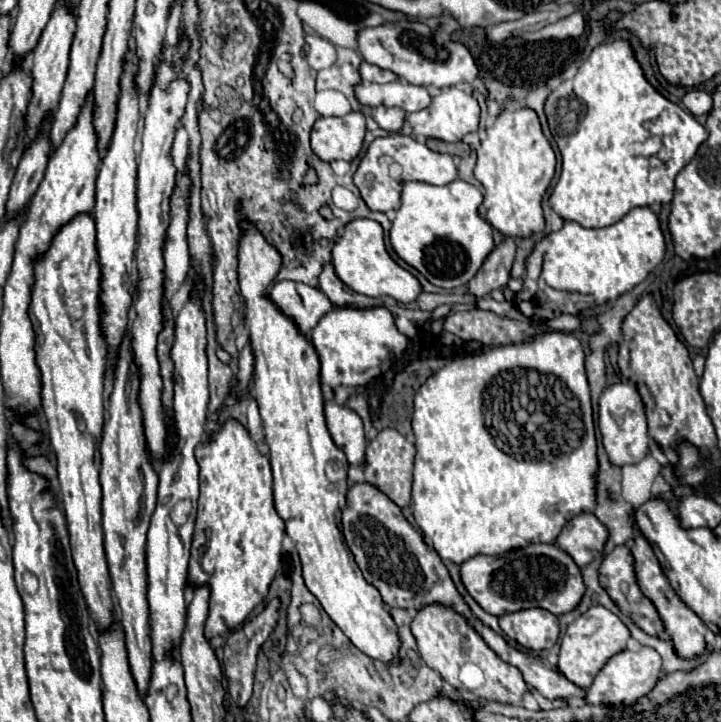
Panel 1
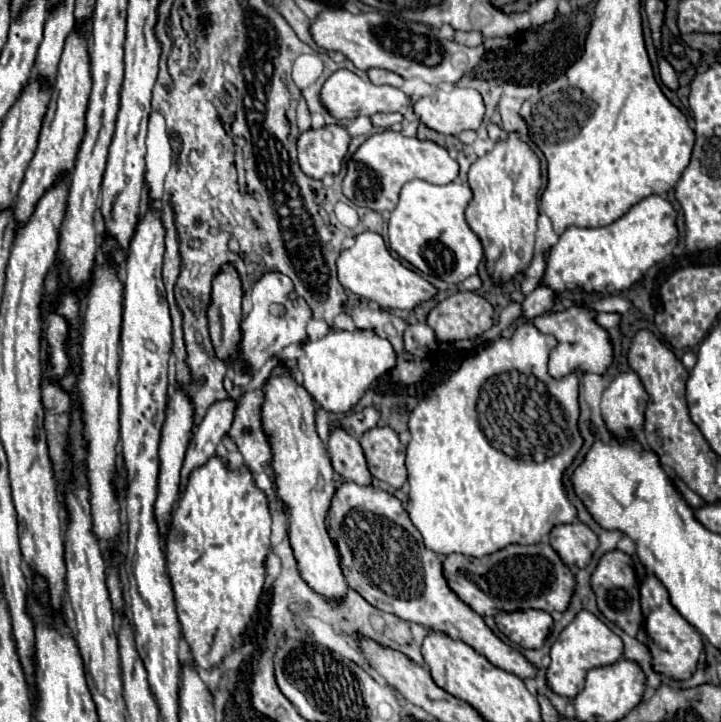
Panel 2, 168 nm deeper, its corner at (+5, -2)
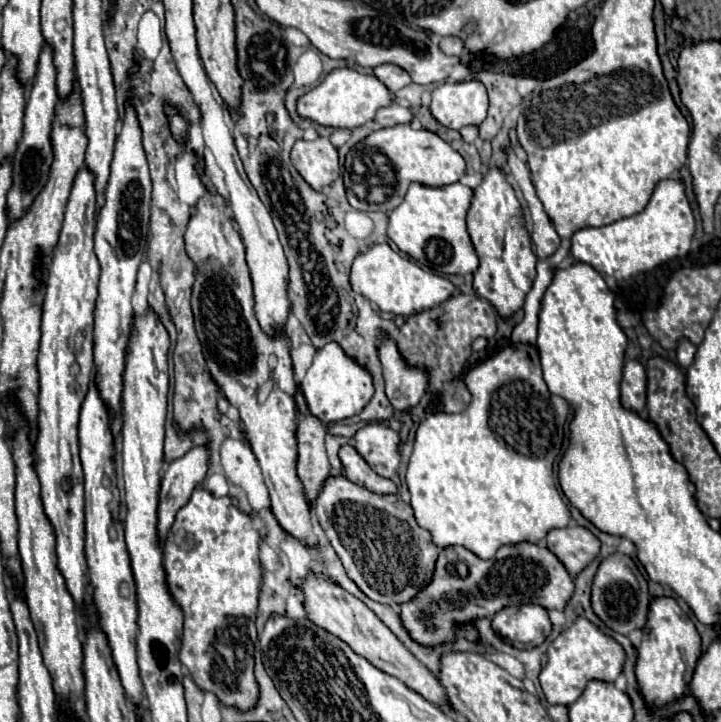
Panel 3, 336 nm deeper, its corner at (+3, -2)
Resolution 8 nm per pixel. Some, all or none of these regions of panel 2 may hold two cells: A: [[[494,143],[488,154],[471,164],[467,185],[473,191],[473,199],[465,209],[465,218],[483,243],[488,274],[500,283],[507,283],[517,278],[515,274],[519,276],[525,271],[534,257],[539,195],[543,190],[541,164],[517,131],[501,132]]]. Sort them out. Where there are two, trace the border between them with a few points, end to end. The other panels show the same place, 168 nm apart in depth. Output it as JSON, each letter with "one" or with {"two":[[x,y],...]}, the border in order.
{"A":"one"}

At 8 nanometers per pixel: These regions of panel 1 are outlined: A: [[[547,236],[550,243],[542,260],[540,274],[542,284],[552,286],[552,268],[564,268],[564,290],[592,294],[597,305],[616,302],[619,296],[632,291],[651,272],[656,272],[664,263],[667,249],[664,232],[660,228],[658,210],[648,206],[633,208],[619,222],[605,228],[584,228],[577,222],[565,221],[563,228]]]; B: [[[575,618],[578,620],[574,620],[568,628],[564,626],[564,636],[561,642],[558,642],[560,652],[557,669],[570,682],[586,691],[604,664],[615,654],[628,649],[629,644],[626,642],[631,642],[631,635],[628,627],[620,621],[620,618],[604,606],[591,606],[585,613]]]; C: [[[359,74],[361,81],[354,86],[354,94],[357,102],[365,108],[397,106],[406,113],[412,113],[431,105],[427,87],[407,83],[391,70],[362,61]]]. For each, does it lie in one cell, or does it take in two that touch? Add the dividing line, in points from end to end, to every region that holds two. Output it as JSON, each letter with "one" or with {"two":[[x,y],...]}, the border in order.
{"A":"one","B":"one","C":{"two":[[398,79],[387,82],[361,81]]}}

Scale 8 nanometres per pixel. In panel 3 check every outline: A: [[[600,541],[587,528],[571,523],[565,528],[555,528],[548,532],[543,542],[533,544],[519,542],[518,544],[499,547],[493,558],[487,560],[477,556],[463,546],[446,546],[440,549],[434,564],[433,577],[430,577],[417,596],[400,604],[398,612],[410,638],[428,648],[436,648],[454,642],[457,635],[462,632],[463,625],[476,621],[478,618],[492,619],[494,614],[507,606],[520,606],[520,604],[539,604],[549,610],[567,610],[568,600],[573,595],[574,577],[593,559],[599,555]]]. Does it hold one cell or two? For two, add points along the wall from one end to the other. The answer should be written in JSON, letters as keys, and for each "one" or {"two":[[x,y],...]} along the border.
{"A":{"two":[[543,542],[559,560],[572,578]]}}

